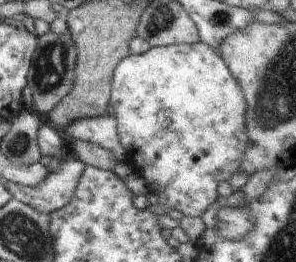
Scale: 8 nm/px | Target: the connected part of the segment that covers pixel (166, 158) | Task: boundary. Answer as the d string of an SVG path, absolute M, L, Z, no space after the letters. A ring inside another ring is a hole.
M197 42L194 44L171 44L170 46L153 46L149 51L143 54L129 54L123 61L120 61L114 69L112 77L112 90L110 93L109 108L116 121L118 129L118 138L121 142L124 159L126 159L135 168L140 168L145 175L144 178L148 187L149 181L157 182L163 189L167 197L168 205L177 211L181 211L184 216L203 217L204 211L219 199L217 185L221 181L230 179L231 175L240 169L244 161L244 153L248 147L248 129L246 128L246 99L240 86L240 83L233 77L227 65L220 56L220 53L209 44Z

